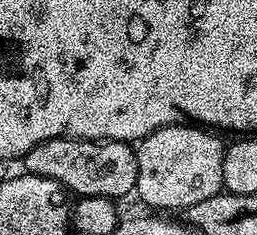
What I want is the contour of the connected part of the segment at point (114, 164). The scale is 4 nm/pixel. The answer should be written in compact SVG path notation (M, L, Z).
M57 137L44 143L36 143L32 151L21 158L21 168L37 177L47 177L60 183L78 197L112 197L121 199L136 190L138 154L128 141L116 139L84 139L83 137Z

